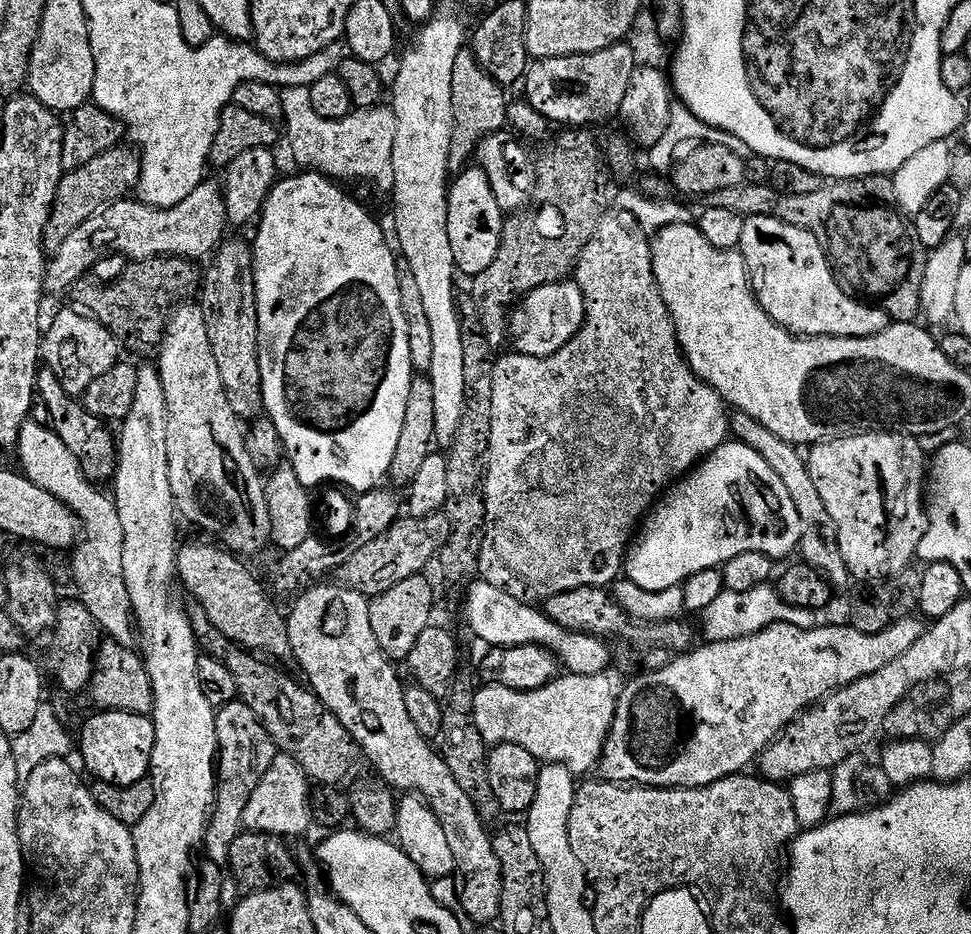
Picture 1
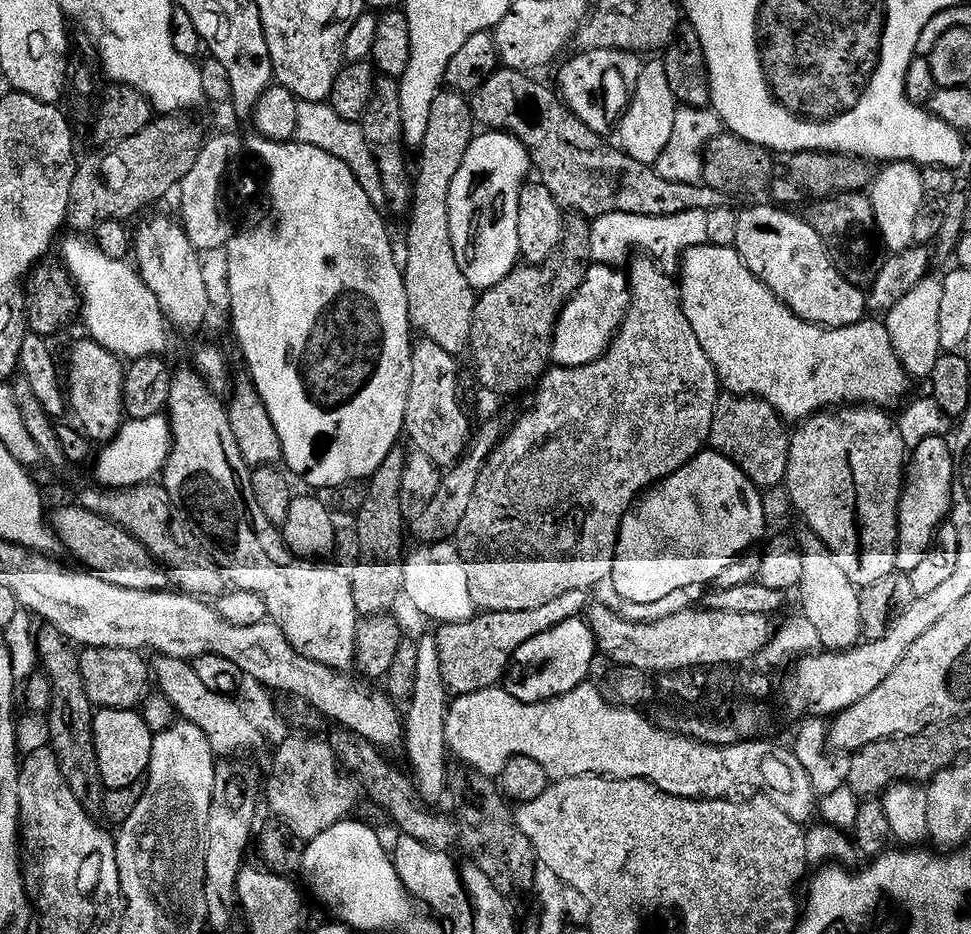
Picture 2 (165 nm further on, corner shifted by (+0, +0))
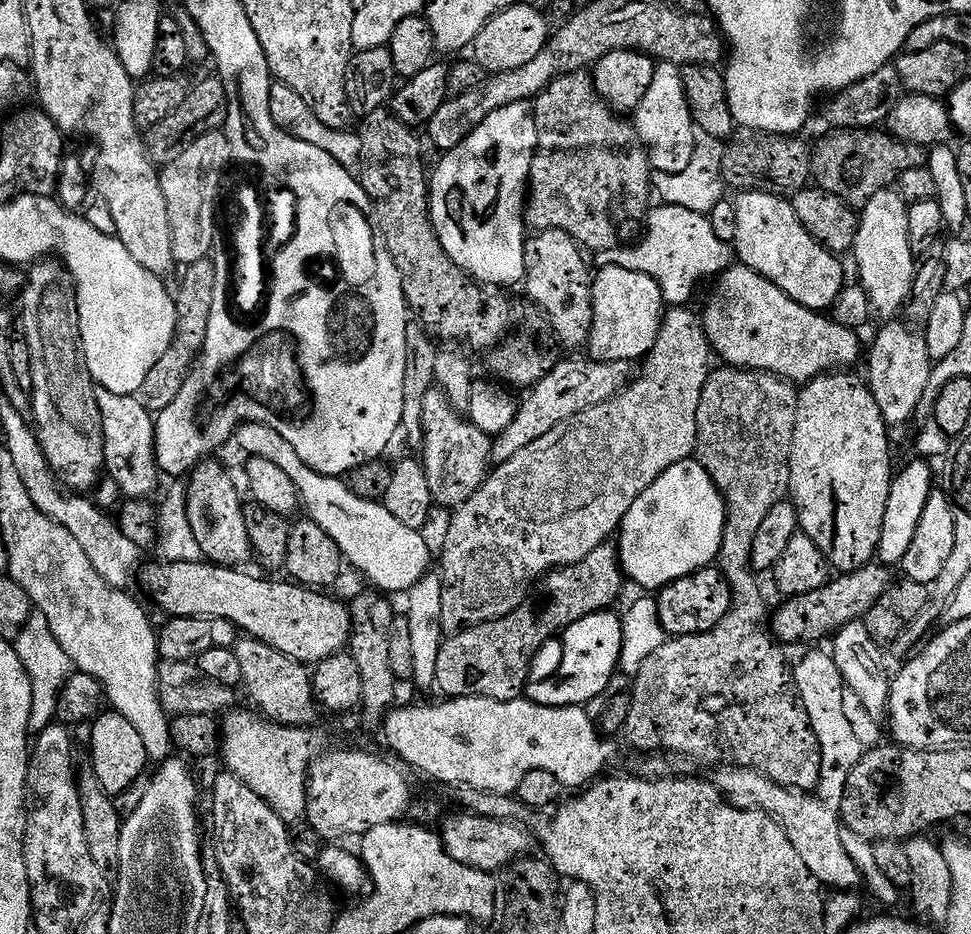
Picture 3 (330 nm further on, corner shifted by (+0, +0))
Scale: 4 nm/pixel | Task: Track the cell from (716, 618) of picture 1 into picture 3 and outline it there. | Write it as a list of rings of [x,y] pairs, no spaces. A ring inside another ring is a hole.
[[[808,650],[800,661],[794,664],[796,692],[810,715],[810,724],[818,737],[819,748],[822,750],[822,763],[819,770],[819,782],[815,793],[819,799],[831,809],[838,810],[846,792],[846,781],[854,766],[858,764],[864,753],[864,745],[853,726],[848,721],[848,712],[844,709],[846,689],[844,679],[827,651]]]

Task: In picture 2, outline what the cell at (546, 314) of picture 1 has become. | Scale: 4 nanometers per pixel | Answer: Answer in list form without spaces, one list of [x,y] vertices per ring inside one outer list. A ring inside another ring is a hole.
[[[592,264],[582,286],[560,311],[556,330],[552,334],[551,363],[558,368],[581,368],[602,358],[628,317],[631,302],[632,289],[628,286],[627,275],[619,267]]]

